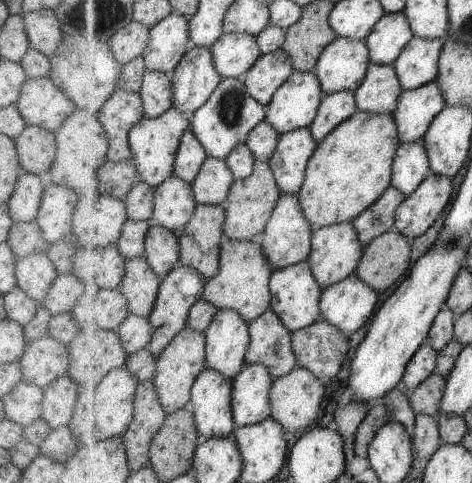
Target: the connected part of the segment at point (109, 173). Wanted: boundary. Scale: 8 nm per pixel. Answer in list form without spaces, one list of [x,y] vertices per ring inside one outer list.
[[[134,158],[130,161],[113,163],[106,160],[97,172],[98,193],[125,200],[132,187],[143,180]]]

